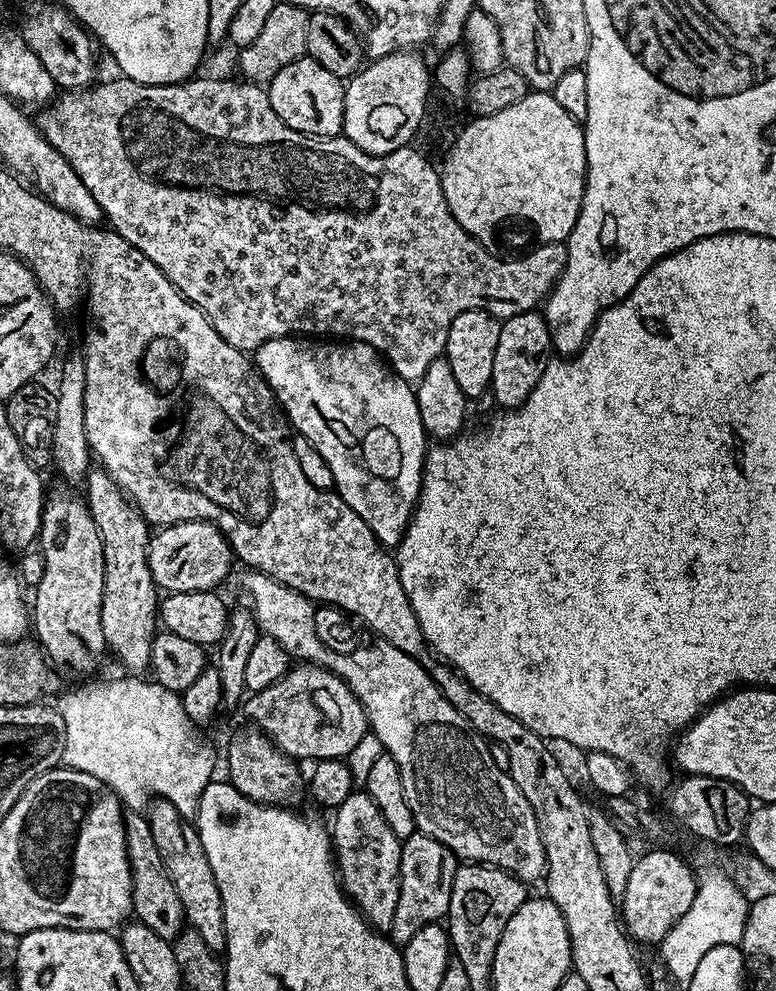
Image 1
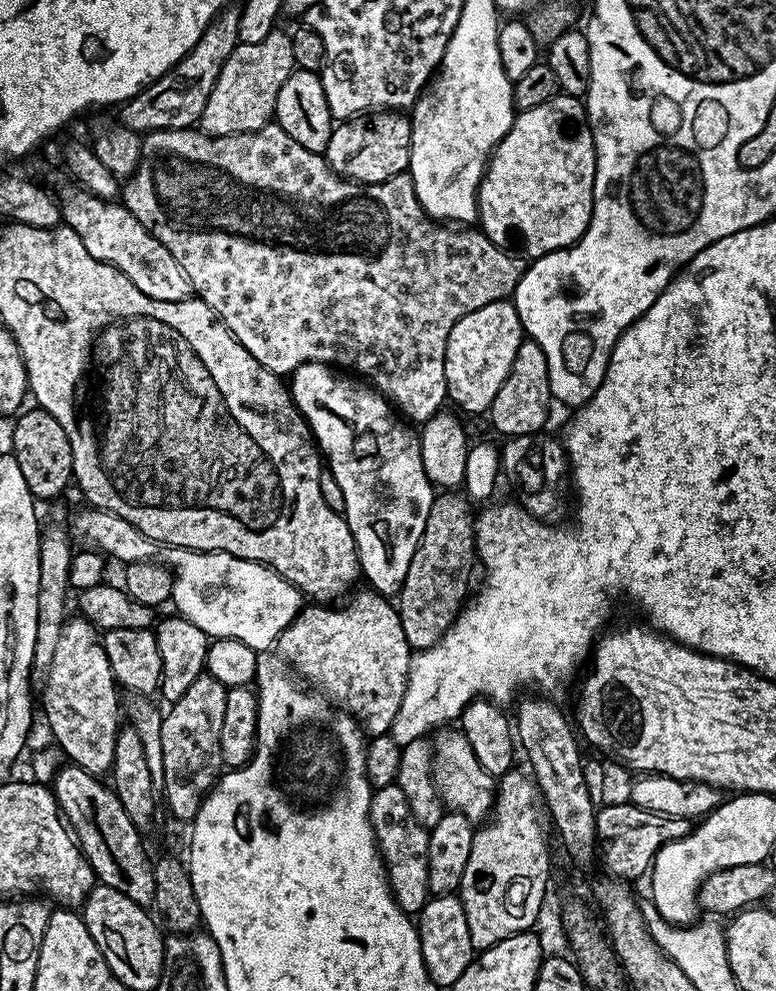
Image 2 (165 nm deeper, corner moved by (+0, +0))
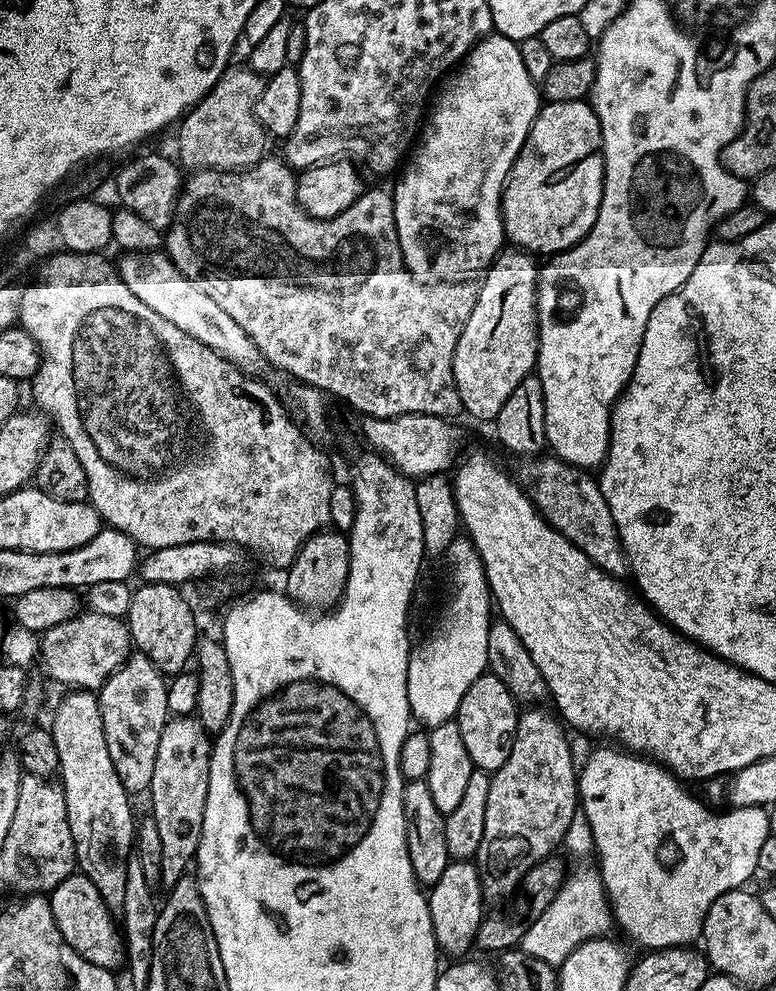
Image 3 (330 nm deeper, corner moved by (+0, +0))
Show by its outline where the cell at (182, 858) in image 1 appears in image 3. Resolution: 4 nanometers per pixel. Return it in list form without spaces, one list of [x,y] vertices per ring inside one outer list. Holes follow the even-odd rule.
[[[133,654],[99,688],[98,699],[102,712],[102,730],[106,730],[106,746],[122,786],[130,794],[147,793],[150,778],[154,778],[158,738],[162,738],[162,730],[170,719],[165,673],[159,672],[150,658]]]

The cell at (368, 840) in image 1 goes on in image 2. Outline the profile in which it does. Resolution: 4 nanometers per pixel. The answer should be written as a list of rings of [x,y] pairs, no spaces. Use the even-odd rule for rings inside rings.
[[[395,783],[373,791],[370,818],[376,835],[376,847],[380,849],[380,858],[384,862],[384,869],[388,871],[388,885],[392,888],[392,897],[404,912],[419,914],[430,898],[428,890],[429,829],[417,822],[410,810],[410,802],[406,802],[406,794],[402,794],[402,790]]]

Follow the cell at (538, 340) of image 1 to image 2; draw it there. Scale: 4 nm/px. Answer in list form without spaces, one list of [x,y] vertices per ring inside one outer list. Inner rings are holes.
[[[526,338],[518,346],[518,354],[514,354],[514,366],[510,366],[510,374],[506,374],[502,390],[494,394],[490,409],[492,424],[504,438],[532,436],[547,422],[548,403],[553,403],[553,400],[546,354],[542,354],[542,346],[538,346],[538,342]]]

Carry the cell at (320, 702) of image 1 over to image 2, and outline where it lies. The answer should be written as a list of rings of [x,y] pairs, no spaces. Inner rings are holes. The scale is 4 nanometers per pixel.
[[[371,590],[355,592],[351,593],[352,597],[347,597],[349,600],[345,608],[325,606],[320,602],[302,607],[294,620],[280,632],[274,648],[309,685],[322,690],[333,705],[355,716],[369,737],[383,736],[391,729],[398,706],[402,706],[414,649],[408,644],[402,630],[397,605],[389,597]]]

